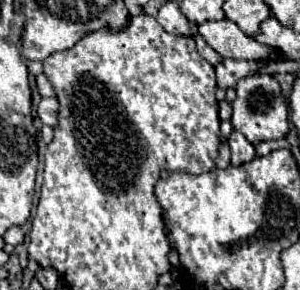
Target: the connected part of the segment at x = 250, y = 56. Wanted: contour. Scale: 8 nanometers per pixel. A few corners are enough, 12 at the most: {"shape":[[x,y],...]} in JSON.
{"shape":[[207,21],[197,33],[221,55],[273,61],[281,55],[233,21]]}

